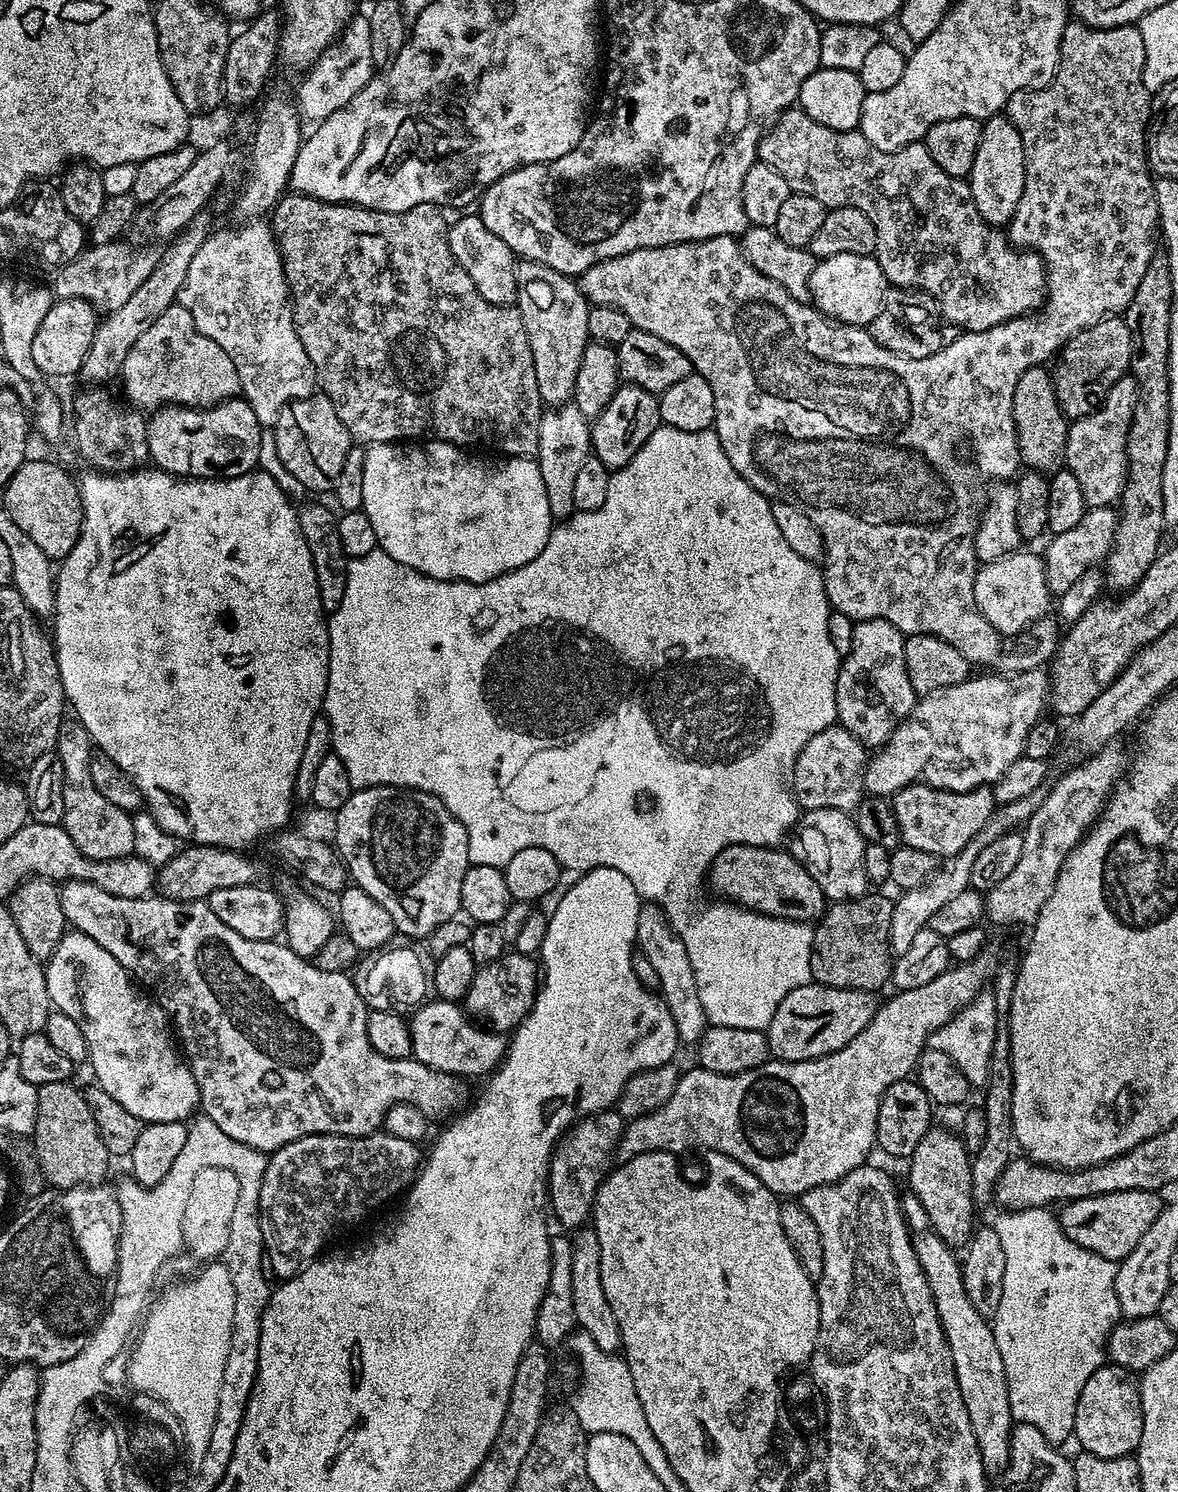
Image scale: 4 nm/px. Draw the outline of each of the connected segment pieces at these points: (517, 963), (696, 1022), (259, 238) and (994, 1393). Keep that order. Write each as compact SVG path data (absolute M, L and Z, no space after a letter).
M512 950L494 962L477 967L474 982L470 982L470 990L463 998L462 1007L473 1021L487 1026L491 1031L508 1034L532 1011L537 991L537 961Z
M655 906L641 907L638 914L636 948L639 955L646 962L650 962L650 966L654 966L654 970L658 974L660 983L658 992L674 1018L677 1041L681 1045L695 1045L703 1035L705 1028L709 1027L708 1015L702 1010L702 998L698 998L698 986L694 982L694 970L690 966L686 946L681 942L659 908Z
M260 218L241 223L238 227L241 228L213 231L206 242L198 246L198 254L190 258L190 270L186 270L186 282L182 282L178 302L190 310L194 326L198 326L206 338L218 342L218 346L230 354L230 362L234 362L234 370L238 370L243 399L254 410L260 425L275 426L278 414L290 401L313 395L317 387L316 375L296 333L292 298L288 295L288 279L284 273L280 247L276 245L276 236Z
M911 1194L905 1195L902 1200L904 1221L908 1224L908 1230L912 1233L912 1245L914 1254L924 1271L926 1282L932 1291L934 1306L938 1310L940 1325L944 1331L946 1342L950 1346L950 1358L954 1362L954 1374L958 1378L958 1390L962 1392L962 1402L966 1402L966 1414L970 1414L970 1426L974 1430L974 1438L980 1447L980 1457L985 1473L1003 1474L1008 1469L1010 1462L1010 1442L1012 1441L1012 1429L1014 1421L1010 1410L1010 1398L1008 1397L1008 1383L1006 1382L1006 1370L1002 1366L1002 1354L998 1354L998 1342L994 1342L991 1323L974 1310L970 1298L966 1298L966 1286L964 1285L964 1270L958 1256L953 1249L930 1226L930 1218L926 1218L926 1210L922 1210L922 1202Z

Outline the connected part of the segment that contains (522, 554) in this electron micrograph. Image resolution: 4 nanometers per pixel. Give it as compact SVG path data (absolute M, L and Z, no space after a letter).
M430 440L427 442L397 442L394 444L373 444L365 451L366 471L362 474L362 502L366 518L374 525L374 534L379 551L390 554L390 558L398 558L406 566L439 580L464 580L468 584L490 582L507 572L518 570L538 554L546 546L554 527L554 517L550 510L550 502L546 499L546 482L542 482L542 470L535 459L514 456L511 458L496 458L487 464L476 456L467 456L463 447L447 444L445 440Z

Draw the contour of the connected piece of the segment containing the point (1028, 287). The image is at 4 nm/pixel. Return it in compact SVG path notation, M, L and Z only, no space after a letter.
M793 106L787 108L780 115L779 120L765 132L764 137L760 140L758 156L763 163L768 164L774 170L778 170L782 174L782 178L786 178L786 182L792 187L793 193L801 192L807 196L818 198L818 202L822 202L827 209L843 206L862 210L862 214L866 214L866 218L870 218L870 222L874 222L874 230L876 231L874 255L884 272L885 281L898 288L911 288L917 292L925 292L927 296L933 296L940 306L941 316L947 323L955 324L957 329L965 332L990 330L994 326L1003 324L1006 320L1035 313L1043 305L1046 299L1044 261L1031 250L1017 251L1012 241L999 227L987 224L982 218L982 214L978 214L978 206L974 206L974 198L967 179L946 174L946 170L942 170L942 166L938 166L938 162L934 162L934 158L930 158L930 150L926 150L923 142L907 144L904 148L899 148L897 152L878 150L878 146L874 146L874 142L867 140L858 130L855 132L830 130L830 126L822 126L822 122L814 122L814 118L810 118L810 114L806 114L798 106Z

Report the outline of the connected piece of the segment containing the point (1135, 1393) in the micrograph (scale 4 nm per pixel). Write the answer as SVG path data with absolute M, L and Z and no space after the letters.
M1108 1362L1090 1374L1090 1382L1078 1394L1078 1410L1074 1418L1074 1440L1083 1451L1098 1458L1132 1456L1142 1438L1142 1402L1140 1389L1123 1368Z

